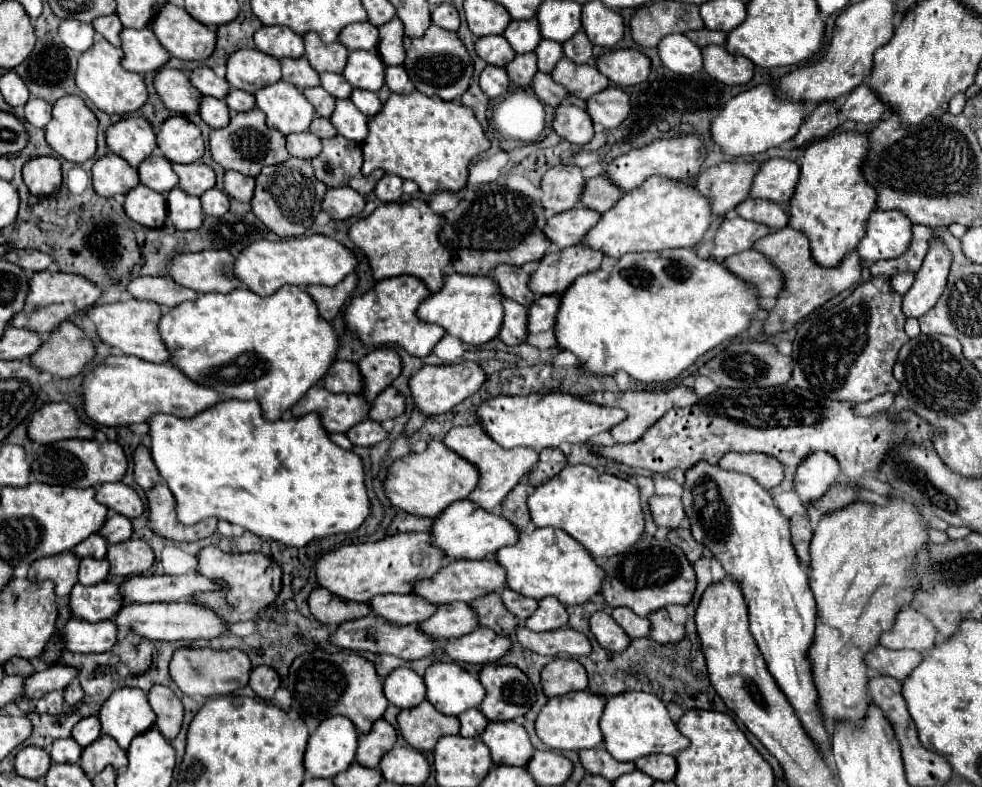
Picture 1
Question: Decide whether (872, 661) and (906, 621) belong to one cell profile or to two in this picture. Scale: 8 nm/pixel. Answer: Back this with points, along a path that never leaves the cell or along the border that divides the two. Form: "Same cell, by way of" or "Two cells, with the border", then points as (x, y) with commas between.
Two cells, with the border (880, 643), (884, 647), (887, 647), (888, 649), (914, 650), (923, 653), (924, 655)

